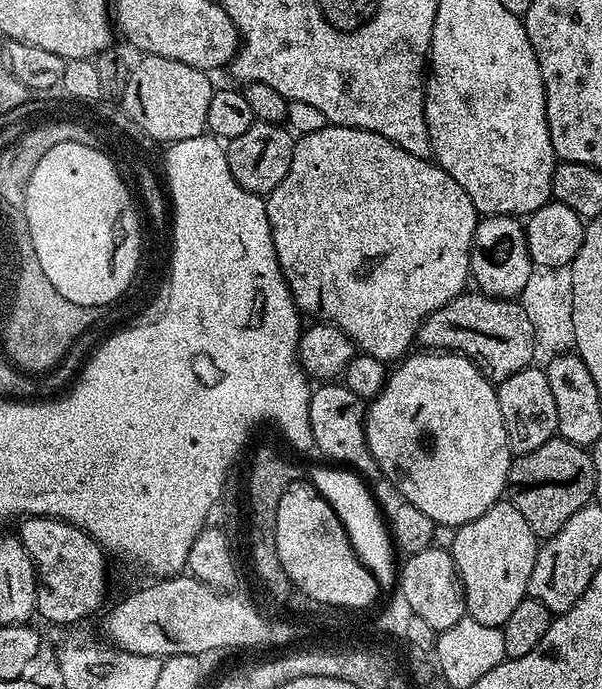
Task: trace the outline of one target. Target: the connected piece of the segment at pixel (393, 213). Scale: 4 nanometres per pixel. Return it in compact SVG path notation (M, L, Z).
M328 124L322 130L314 134L300 136L294 146L294 158L290 162L290 170L282 182L273 192L266 197L268 205L268 221L272 227L274 238L274 250L280 269L284 271L284 277L288 279L288 288L296 300L296 307L301 313L312 315L312 318L320 318L325 312L331 323L337 324L356 345L357 349L365 356L373 356L385 362L396 362L409 351L408 348L416 340L416 332L420 324L434 310L446 306L453 298L465 291L470 280L472 266L472 239L476 233L478 213L474 202L470 202L470 194L446 174L440 165L423 156L415 156L402 146L382 138L382 134L374 134L370 130L361 128L348 128L345 124Z

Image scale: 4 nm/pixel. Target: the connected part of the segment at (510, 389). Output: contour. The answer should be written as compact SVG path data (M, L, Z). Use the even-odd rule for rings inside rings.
M529 366L499 381L496 397L502 410L502 422L506 426L508 447L516 456L525 456L530 454L530 450L538 450L538 446L557 435L558 406L554 406L554 394L550 390L548 373L543 367Z

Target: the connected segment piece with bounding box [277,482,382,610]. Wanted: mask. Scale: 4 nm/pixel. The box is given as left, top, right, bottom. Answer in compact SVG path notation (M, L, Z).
M295 482L282 494L277 512L277 548L286 572L292 572L312 596L320 596L320 601L332 600L332 608L340 610L343 604L351 604L354 610L361 610L381 595L374 574L354 554L338 514L311 482Z

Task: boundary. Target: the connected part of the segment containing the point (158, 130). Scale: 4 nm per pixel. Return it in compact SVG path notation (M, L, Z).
M145 55L138 62L134 74L130 74L130 82L126 82L122 97L123 111L157 142L203 136L208 126L206 110L210 110L210 98L214 91L214 84L208 81L208 76L207 71L186 66L182 62Z

